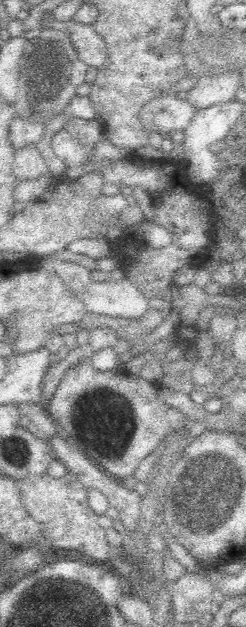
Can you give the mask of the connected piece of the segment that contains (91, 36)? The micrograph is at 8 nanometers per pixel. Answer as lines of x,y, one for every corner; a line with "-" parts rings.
70,21
63,25
69,31
69,39
77,50
78,58
91,67
101,67
107,63
107,48
105,42
95,31
93,24
75,23

